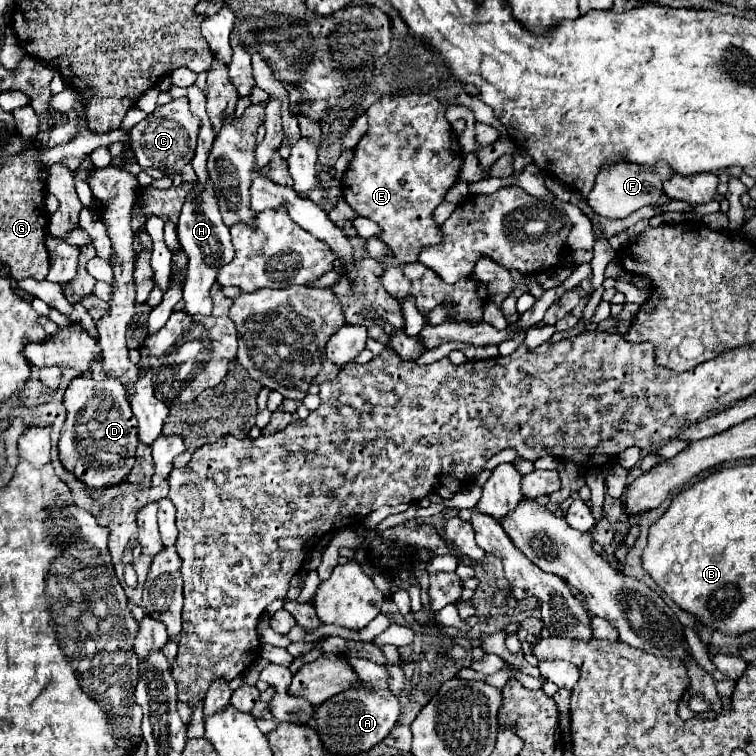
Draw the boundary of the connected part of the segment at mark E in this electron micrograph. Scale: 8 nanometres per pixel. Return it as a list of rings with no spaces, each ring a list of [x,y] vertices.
[[[399,95],[399,97],[379,97],[369,109],[369,131],[355,147],[355,157],[343,177],[343,197],[345,201],[363,217],[375,221],[383,233],[379,235],[399,263],[415,263],[421,247],[435,245],[441,241],[439,225],[433,223],[431,213],[443,201],[449,187],[457,181],[461,169],[461,147],[457,143],[457,133],[445,119],[445,105],[441,105],[431,95]]]

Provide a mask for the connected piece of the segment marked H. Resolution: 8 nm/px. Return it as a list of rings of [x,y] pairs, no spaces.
[[[211,177],[207,179],[207,185],[199,189],[199,181],[193,183],[191,197],[183,203],[179,221],[177,221],[177,235],[183,251],[189,257],[187,265],[187,277],[183,283],[183,301],[185,301],[185,311],[189,315],[211,315],[211,297],[209,291],[217,279],[217,271],[233,259],[233,243],[229,235],[229,227],[221,221],[219,213],[219,201],[215,197],[215,189],[211,185]]]

